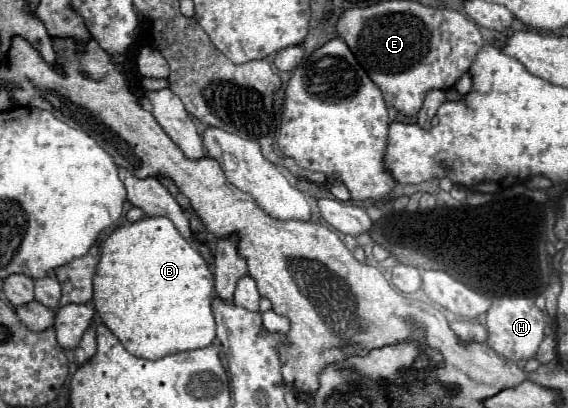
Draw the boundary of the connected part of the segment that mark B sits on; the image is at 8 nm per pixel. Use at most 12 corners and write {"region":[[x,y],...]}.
{"region":[[167,217],[121,225],[93,277],[135,357],[215,341],[209,265]]}

